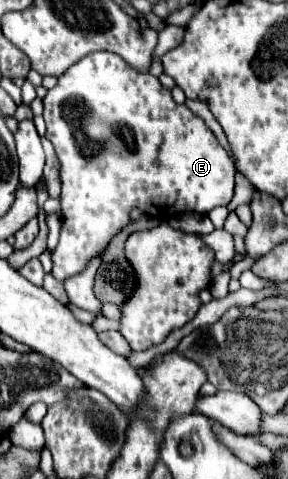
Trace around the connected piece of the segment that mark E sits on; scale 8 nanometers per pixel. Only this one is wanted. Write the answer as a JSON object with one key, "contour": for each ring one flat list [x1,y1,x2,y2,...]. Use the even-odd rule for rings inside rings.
{"contour":[[100,51,100,53,90,53,86,55,82,61,78,61,76,65,72,65,60,79,58,79,58,85,54,89,48,91,48,95,44,97,44,121,46,121,46,139,54,145,56,149,56,155,60,159,60,181,62,181,62,195,60,195,60,201,62,201,62,229,60,229,60,243,56,245,56,249,52,251,52,275,64,283,66,279,82,273,82,269,86,269,86,265,90,263,90,259,98,257,106,245,110,243,110,239,120,233,126,225,128,225,128,213,132,209,142,209,146,215,150,217,158,217,158,205,160,205,160,219,170,219,172,215,178,215,178,213,208,213,212,211,214,207,220,207,220,205,228,205,234,197,234,175,236,175,236,167,234,163,230,161,228,153,224,151,224,147,218,143,218,139,214,137,214,133,206,127,206,123,196,117,186,105,178,105,174,103,172,95,168,89,164,89,160,85,160,81,156,77,152,77,150,73,138,73,134,71,132,67,128,67,118,55,114,53,108,53,108,51],[92,143,98,143,102,145,102,149,98,153,90,153,86,155,82,151,84,145,92,145]]}

